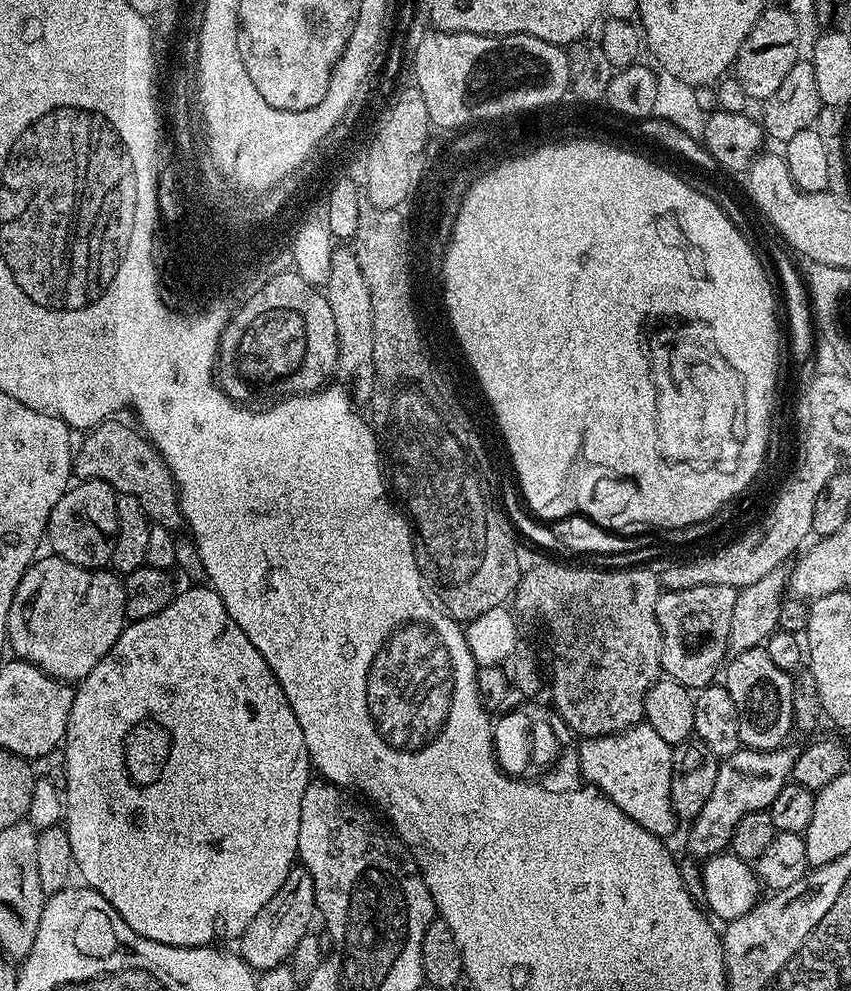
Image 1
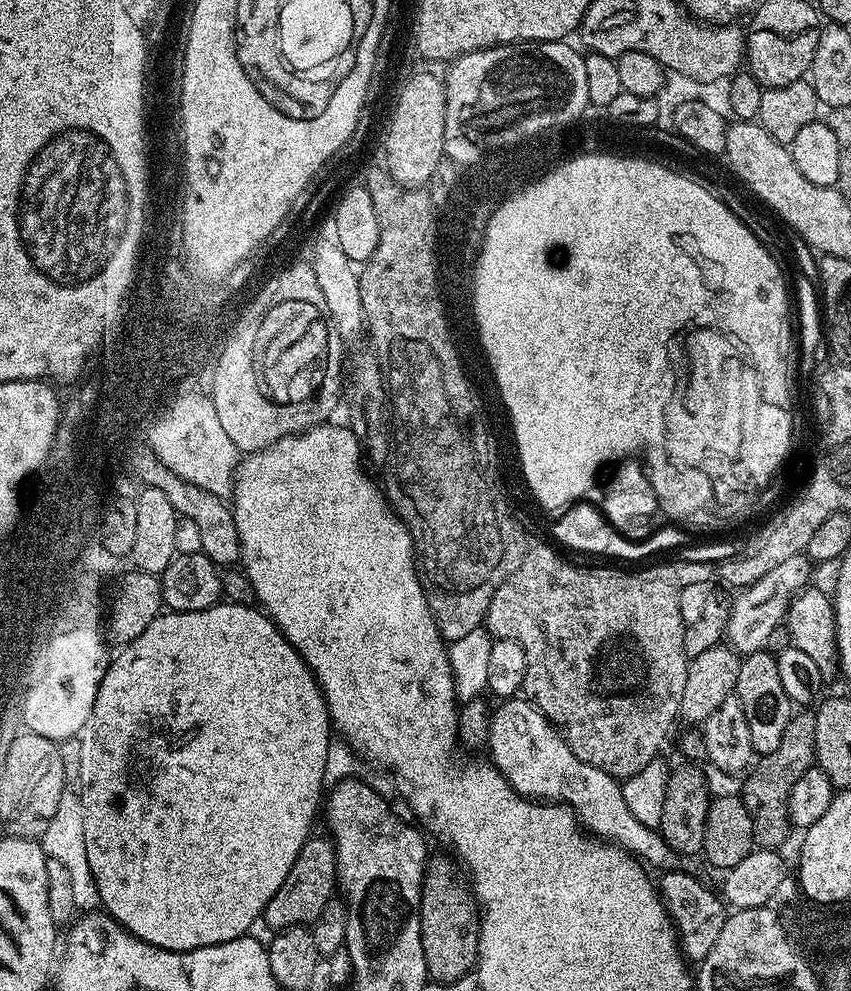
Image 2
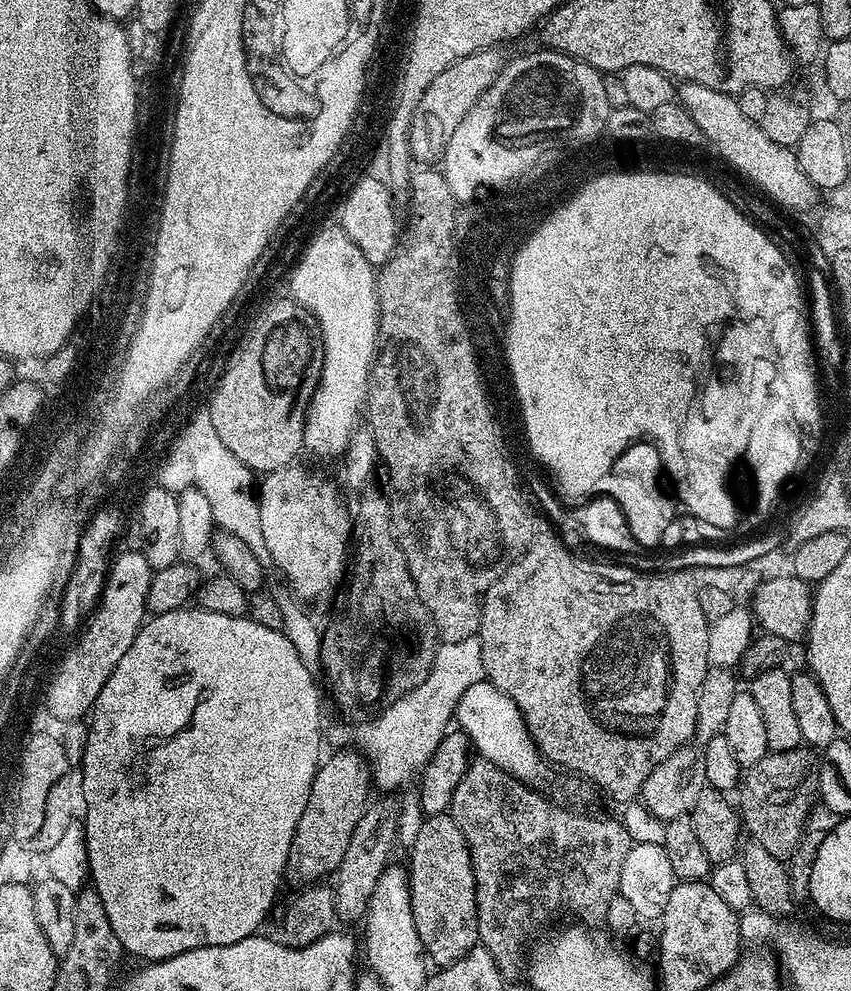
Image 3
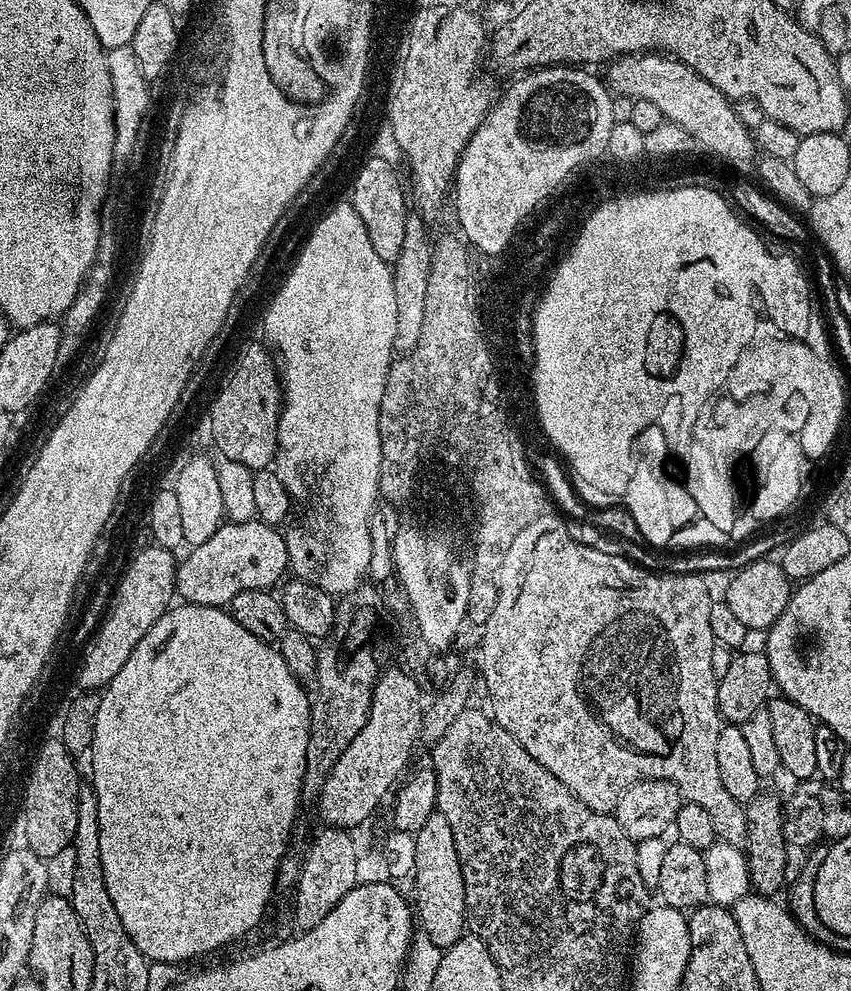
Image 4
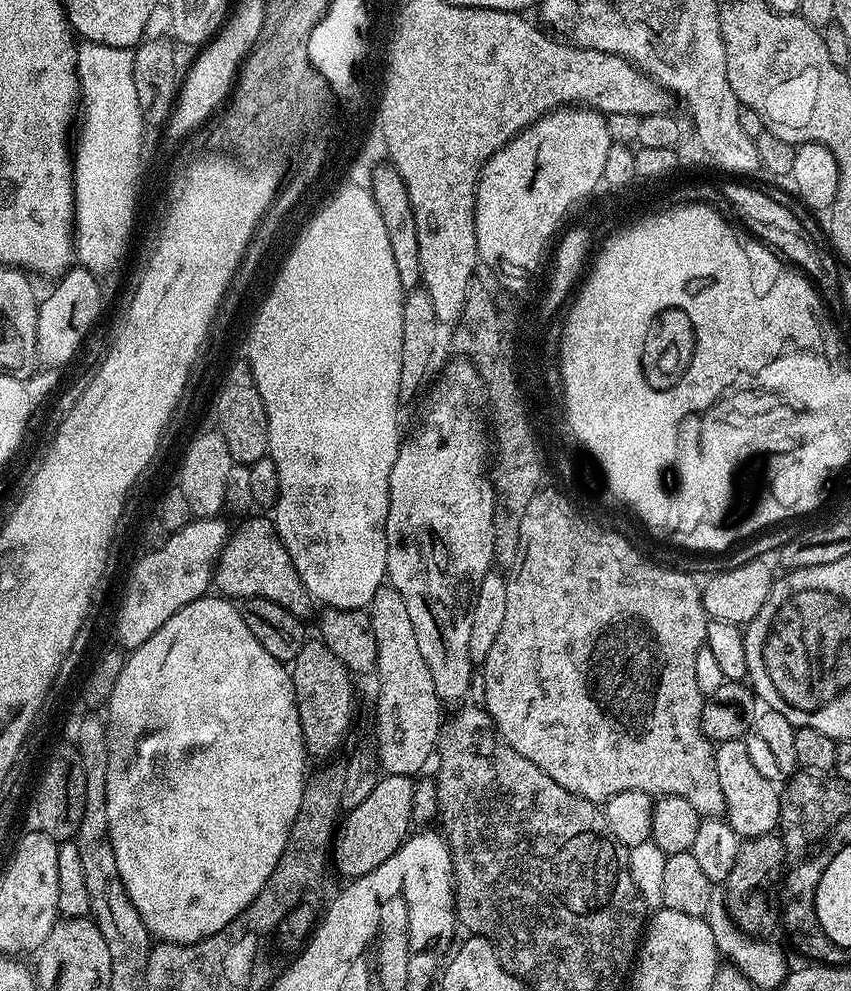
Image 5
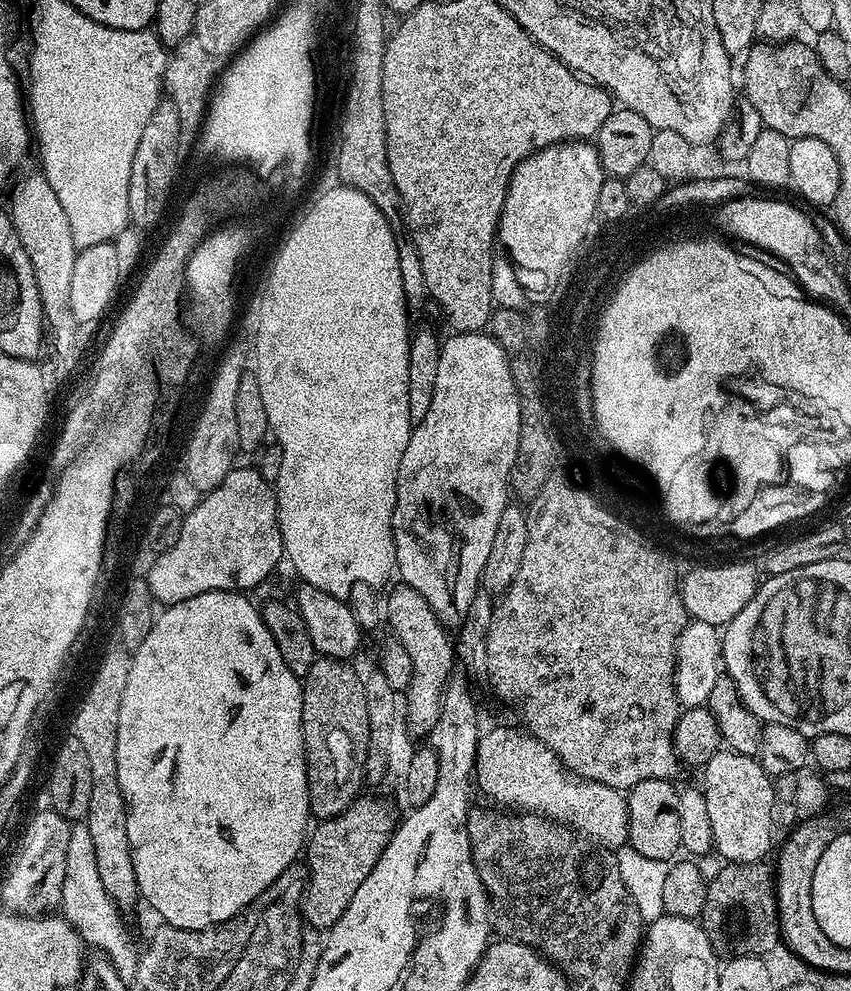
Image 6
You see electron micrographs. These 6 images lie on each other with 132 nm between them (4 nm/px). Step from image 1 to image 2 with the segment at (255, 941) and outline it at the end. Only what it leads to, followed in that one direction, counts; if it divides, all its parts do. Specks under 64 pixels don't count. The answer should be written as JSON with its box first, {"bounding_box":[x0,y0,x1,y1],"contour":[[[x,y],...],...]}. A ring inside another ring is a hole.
{"bounding_box":[263,838,338,930],"contour":[[[310,838],[302,850],[298,850],[298,858],[294,858],[294,866],[290,866],[290,874],[286,874],[286,882],[278,886],[274,898],[270,898],[264,908],[263,923],[268,923],[272,930],[283,930],[292,925],[311,925],[322,914],[323,908],[334,899],[338,888],[336,849],[331,839],[323,839]]]}

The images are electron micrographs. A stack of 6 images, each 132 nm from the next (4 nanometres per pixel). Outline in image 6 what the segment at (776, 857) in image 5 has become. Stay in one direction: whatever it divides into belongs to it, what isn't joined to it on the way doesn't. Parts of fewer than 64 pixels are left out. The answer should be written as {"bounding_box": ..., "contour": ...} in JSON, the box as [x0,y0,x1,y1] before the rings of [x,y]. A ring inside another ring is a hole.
{"bounding_box":[699,863,781,958],"contour":[[[725,863],[722,874],[708,881],[706,890],[706,906],[702,906],[699,925],[703,928],[706,938],[712,943],[713,950],[720,958],[736,956],[763,957],[768,950],[781,943],[779,914],[776,912],[776,881],[771,867],[767,863],[753,864]]]}

